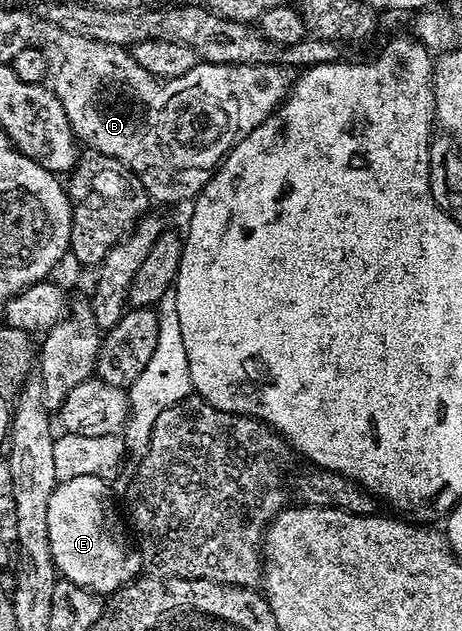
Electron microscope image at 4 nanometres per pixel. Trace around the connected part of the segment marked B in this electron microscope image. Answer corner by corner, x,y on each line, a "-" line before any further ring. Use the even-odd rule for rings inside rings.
45,20
43,25
27,25
27,29
31,29
31,41
27,41
27,44
31,48
43,50
46,55
47,77
50,86
57,97
61,99
61,105
65,108
66,118
69,119
71,129
74,130
76,136
82,142
84,140
89,143
88,146
98,154
113,157
122,162
142,183
148,196
161,203
177,203
185,199
189,201
197,197
200,190
207,185
220,162
230,153
232,147
240,142
245,135
253,132
268,115
278,109
282,101
286,99
293,84
293,77
290,77
279,63
243,65
235,63
215,64
201,61
185,72
184,75
175,77
155,76
133,59
128,48
69,33
69,31
61,29
53,22
51,22
51,29
47,29
48,23
49,21

